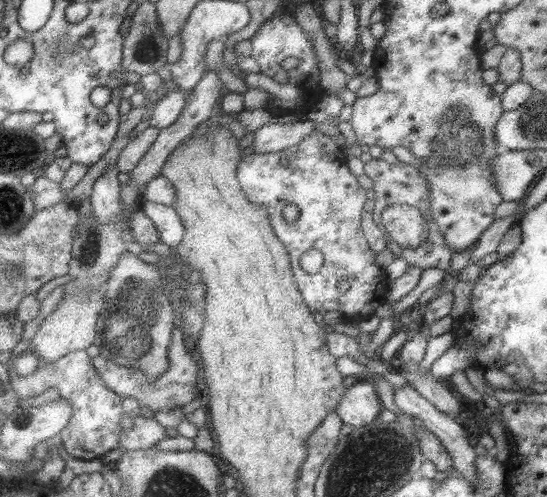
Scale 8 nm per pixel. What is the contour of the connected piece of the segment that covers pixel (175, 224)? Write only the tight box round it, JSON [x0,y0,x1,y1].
[140,201,187,248]

